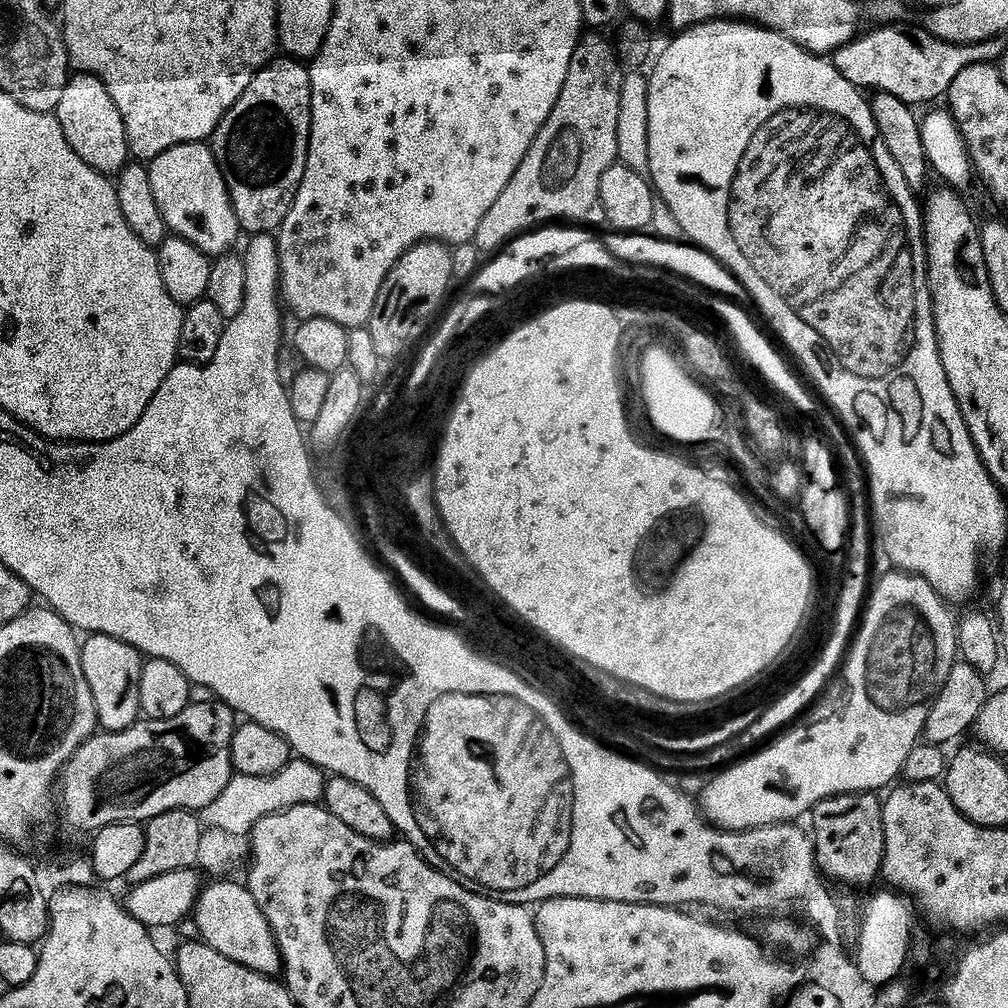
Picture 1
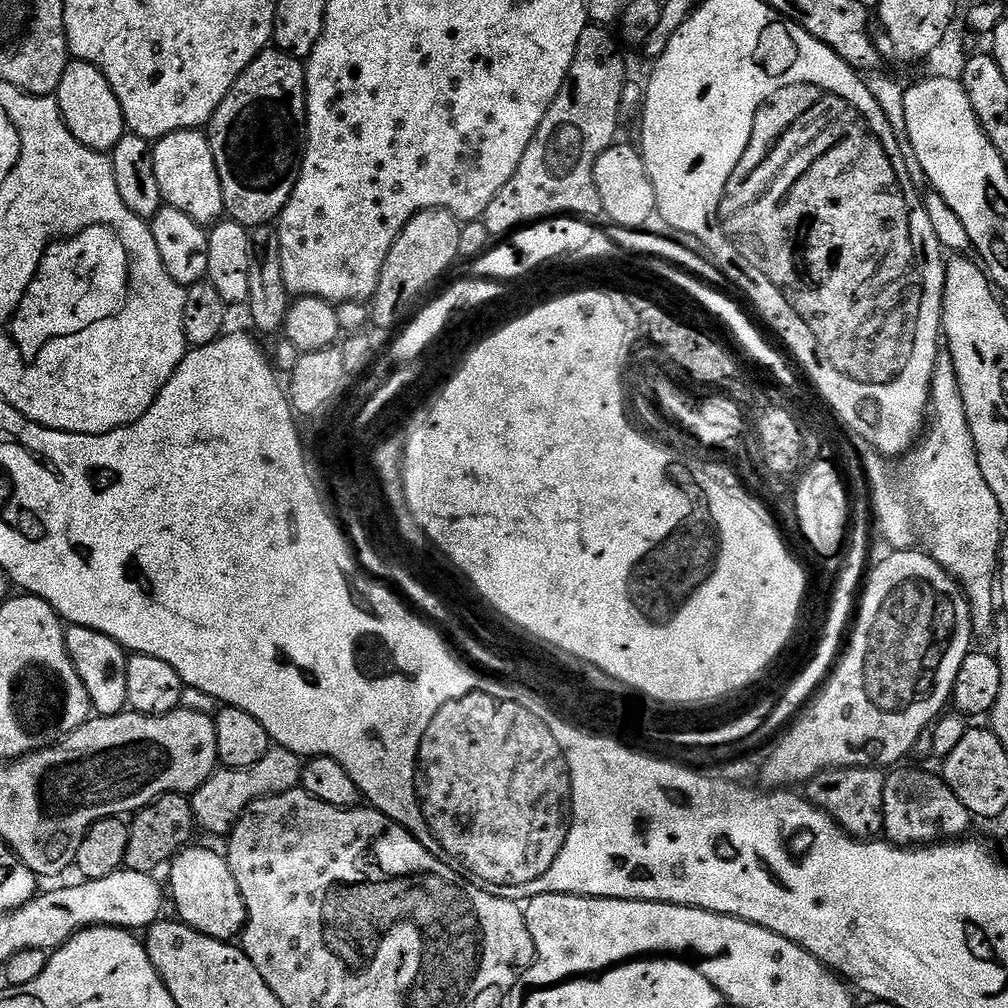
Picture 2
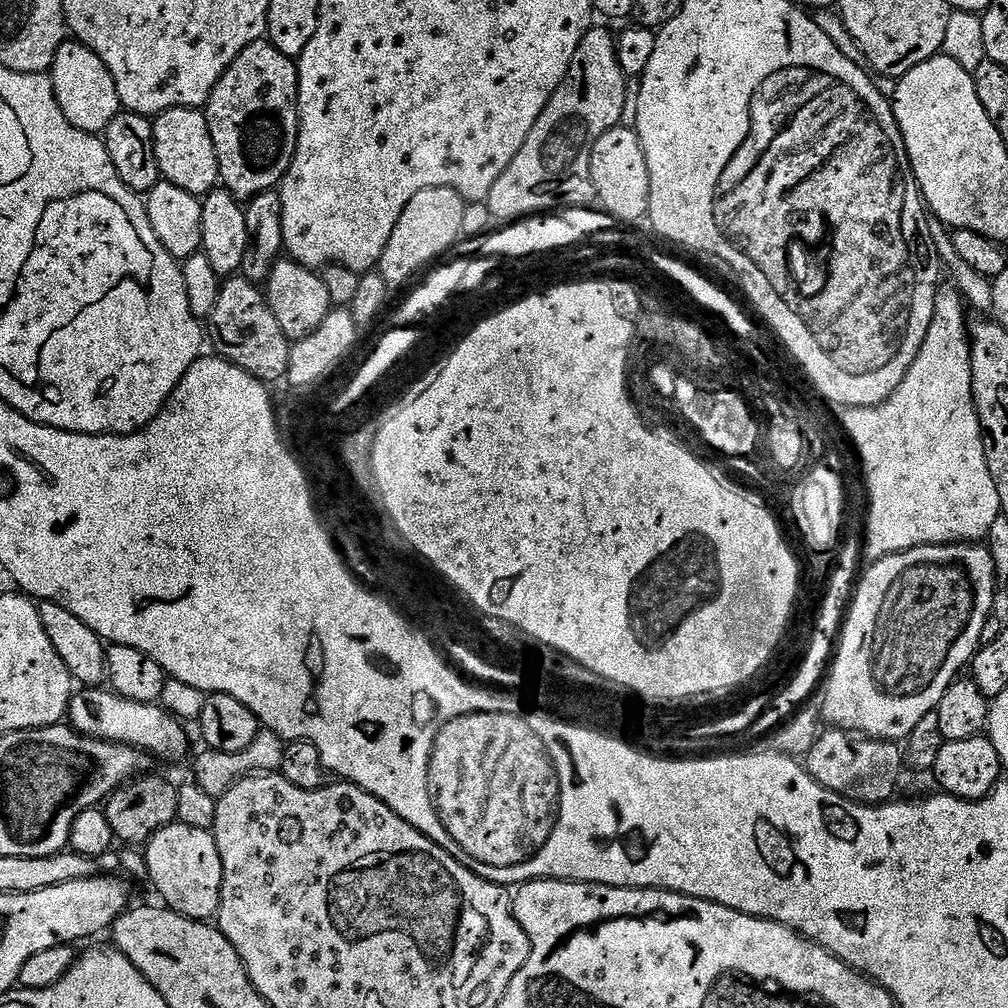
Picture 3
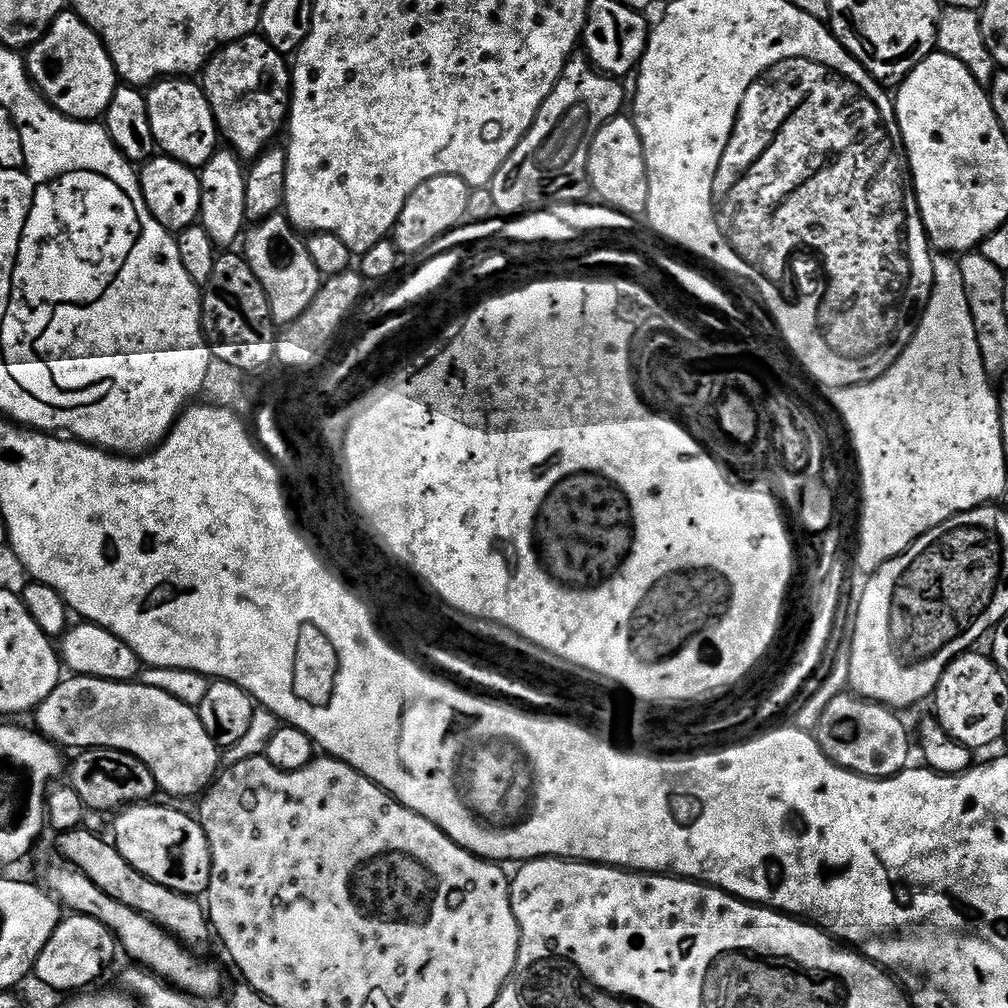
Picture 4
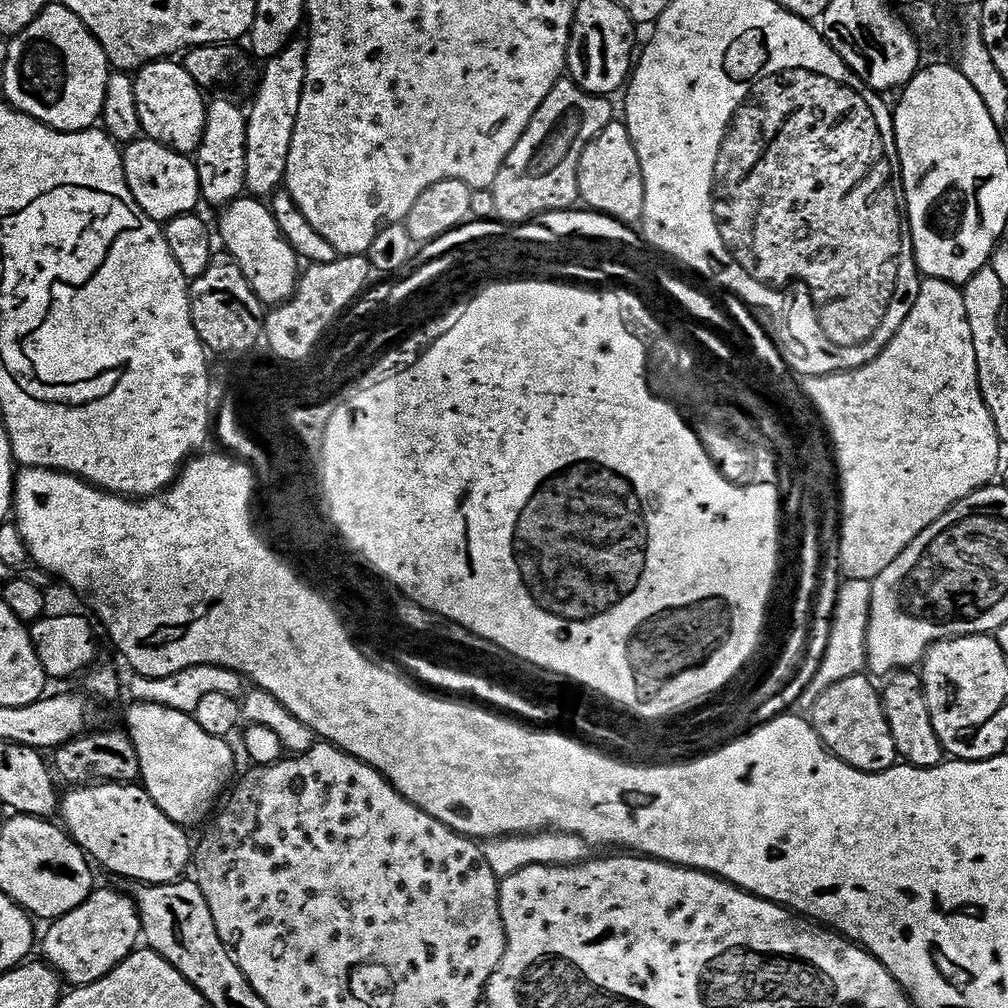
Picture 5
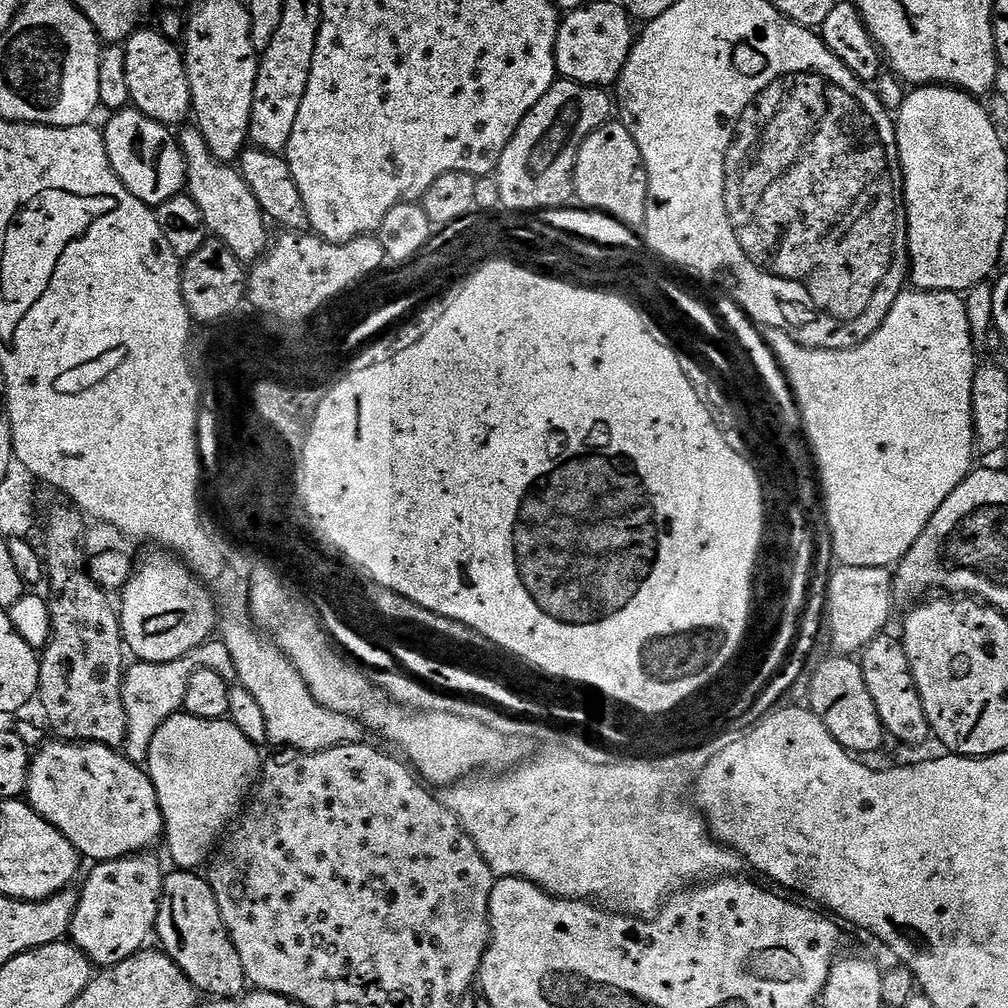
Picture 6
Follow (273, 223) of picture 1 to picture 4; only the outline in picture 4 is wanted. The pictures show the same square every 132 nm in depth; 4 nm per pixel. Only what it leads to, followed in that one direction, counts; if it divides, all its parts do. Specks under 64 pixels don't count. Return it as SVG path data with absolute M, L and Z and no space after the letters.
M253 34L221 48L204 65L203 76L204 97L210 102L216 131L223 143L244 162L254 162L263 156L276 131L285 127L290 115L292 78L289 61L274 50L263 35Z

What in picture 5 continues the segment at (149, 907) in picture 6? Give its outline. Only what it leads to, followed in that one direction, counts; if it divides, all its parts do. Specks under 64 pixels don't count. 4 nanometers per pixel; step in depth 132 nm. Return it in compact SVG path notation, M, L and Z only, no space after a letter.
M97 887L82 906L78 906L73 912L51 921L47 925L48 933L43 933L42 948L44 944L43 959L51 964L69 985L79 986L81 984L93 984L98 982L110 970L117 968L130 953L135 952L142 940L140 931L140 910L131 895L123 896L112 888Z

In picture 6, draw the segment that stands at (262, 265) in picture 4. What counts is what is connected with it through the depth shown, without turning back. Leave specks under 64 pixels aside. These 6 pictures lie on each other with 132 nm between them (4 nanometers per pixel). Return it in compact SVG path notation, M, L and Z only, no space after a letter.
M181 127L178 141L186 162L187 195L192 196L194 202L198 202L198 210L202 210L202 218L206 218L209 233L215 239L226 242L226 246L234 250L234 254L241 262L259 260L270 247L270 224L258 206L258 198L250 194L250 186L246 186L246 182L235 167L221 163L214 156L210 146L206 146L206 138L202 138L199 128Z

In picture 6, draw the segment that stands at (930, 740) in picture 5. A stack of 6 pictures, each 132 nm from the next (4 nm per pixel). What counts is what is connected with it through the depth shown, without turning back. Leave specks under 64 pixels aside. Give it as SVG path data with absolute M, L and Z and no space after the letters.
M881 634L870 641L859 653L858 663L862 678L866 678L866 690L870 690L870 698L874 698L874 710L878 710L878 718L885 733L891 739L893 736L900 744L916 748L930 740L932 727L928 724L926 710L922 706L922 698L910 670L910 658L906 658L904 641L897 637L895 640L888 635Z

